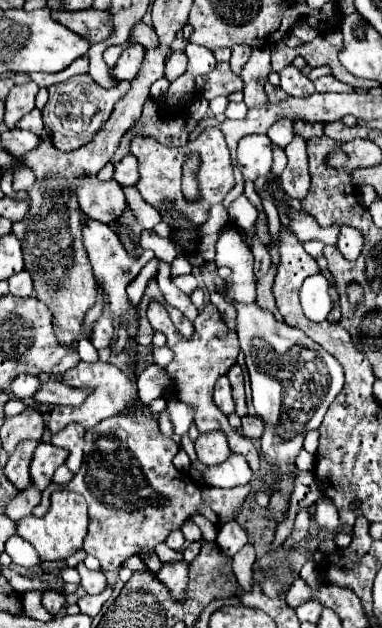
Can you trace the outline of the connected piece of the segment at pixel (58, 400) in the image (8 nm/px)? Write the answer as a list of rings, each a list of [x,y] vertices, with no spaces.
[[[48,381],[34,395],[34,401],[46,403],[46,405],[48,403],[50,405],[82,405],[82,401],[86,401],[86,393],[82,393],[82,389],[74,389],[66,383]]]

